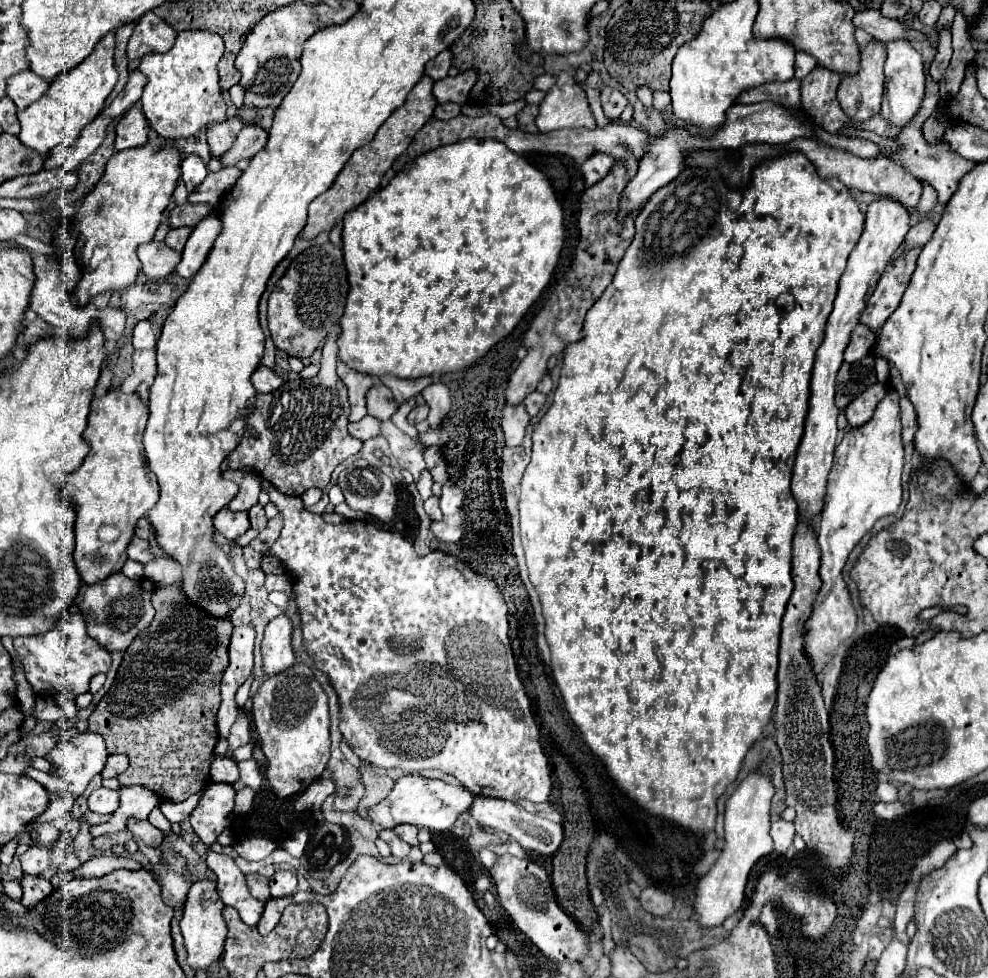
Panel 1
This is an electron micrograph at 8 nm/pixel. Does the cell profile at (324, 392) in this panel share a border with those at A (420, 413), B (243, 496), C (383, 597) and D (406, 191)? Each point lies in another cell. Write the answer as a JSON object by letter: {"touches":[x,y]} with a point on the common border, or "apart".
{"A":"apart","B":{"touches":[240,469]},"C":{"touches":[273,485]},"D":{"touches":[337,348]}}

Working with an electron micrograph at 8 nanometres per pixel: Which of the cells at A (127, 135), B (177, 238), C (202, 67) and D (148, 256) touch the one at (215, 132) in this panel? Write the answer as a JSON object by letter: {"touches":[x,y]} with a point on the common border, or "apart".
{"A":"apart","B":"apart","C":{"touches":[215,124]},"D":"apart"}

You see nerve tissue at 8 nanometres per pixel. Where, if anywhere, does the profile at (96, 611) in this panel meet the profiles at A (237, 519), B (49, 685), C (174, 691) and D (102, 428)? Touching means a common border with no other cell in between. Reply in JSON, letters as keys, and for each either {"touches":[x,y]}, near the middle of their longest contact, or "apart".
{"A":"apart","B":{"touches":[90,635]},"C":{"touches":[150,622]},"D":{"touches":[101,579]}}

